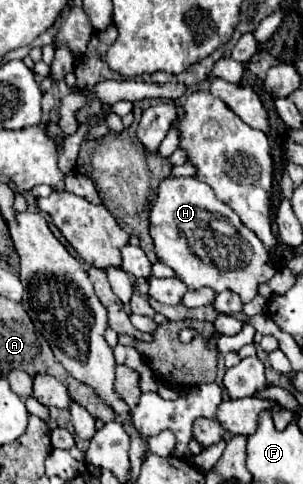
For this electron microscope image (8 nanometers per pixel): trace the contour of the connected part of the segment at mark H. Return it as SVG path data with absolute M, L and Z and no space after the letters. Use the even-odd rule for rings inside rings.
M168 176L160 182L150 212L150 236L160 262L176 270L176 276L184 280L190 290L204 286L210 286L216 292L232 290L248 304L258 294L258 286L268 282L276 272L270 264L268 250L258 236L196 176Z

